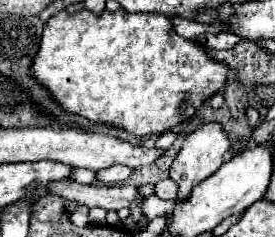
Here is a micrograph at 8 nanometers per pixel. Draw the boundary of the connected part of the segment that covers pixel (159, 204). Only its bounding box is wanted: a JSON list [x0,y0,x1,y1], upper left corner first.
[141,199,179,221]

